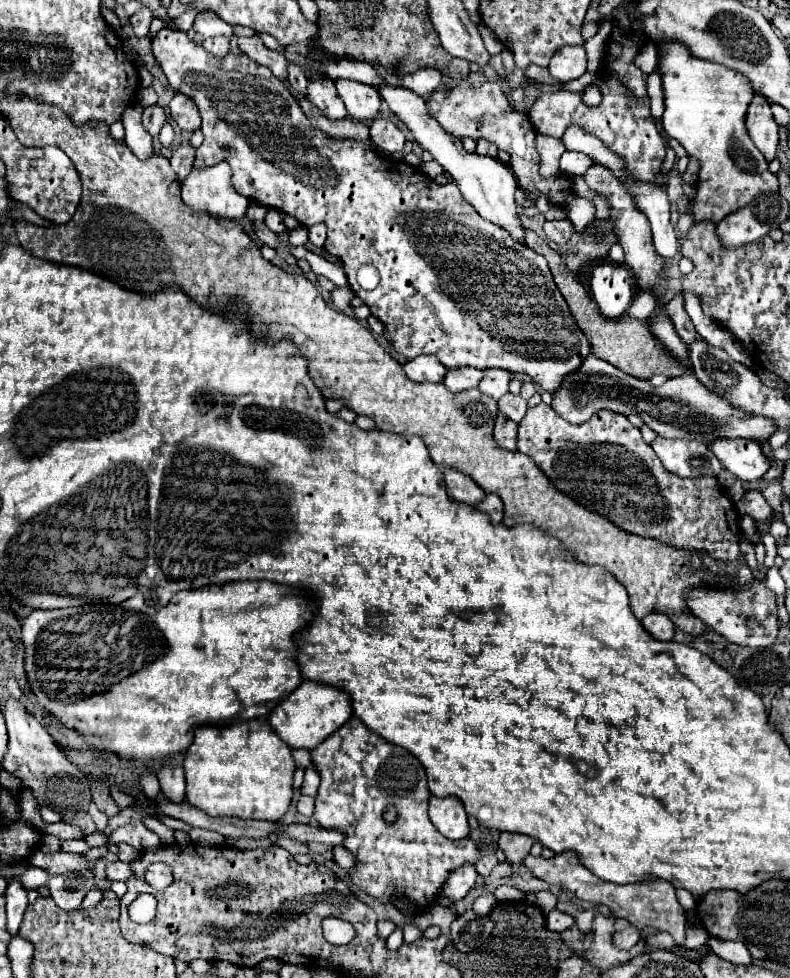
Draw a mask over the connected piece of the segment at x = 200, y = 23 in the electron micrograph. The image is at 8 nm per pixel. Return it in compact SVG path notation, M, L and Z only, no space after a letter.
M198 13L196 15L196 21L194 21L194 31L202 37L202 39L208 39L210 35L218 35L218 37L226 37L226 39L234 39L234 29L232 27L226 27L226 23L216 17L214 13Z

